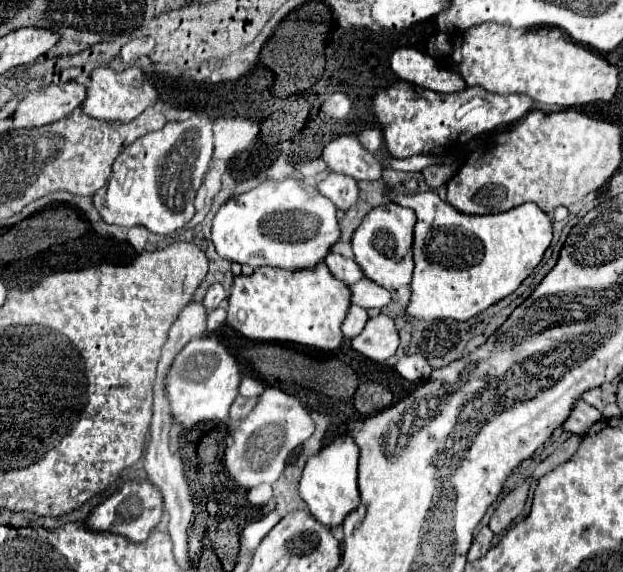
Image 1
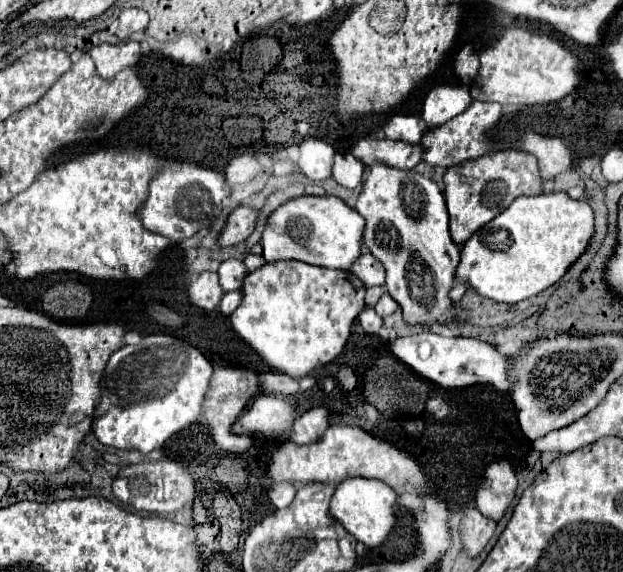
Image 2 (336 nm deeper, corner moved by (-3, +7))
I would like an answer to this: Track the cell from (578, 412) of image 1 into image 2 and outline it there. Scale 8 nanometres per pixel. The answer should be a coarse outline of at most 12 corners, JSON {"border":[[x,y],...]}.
{"border":[[430,331],[392,353],[442,389],[492,383],[508,393],[506,359],[472,337]]}

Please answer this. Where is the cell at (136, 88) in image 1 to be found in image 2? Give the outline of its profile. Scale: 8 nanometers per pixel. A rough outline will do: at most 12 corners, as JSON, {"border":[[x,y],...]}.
{"border":[[138,41],[96,45],[90,57],[104,79],[140,61]]}

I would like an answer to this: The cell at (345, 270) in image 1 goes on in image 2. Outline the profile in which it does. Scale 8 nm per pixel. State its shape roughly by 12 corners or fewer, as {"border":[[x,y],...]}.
{"border":[[364,253],[352,273],[364,287],[384,285],[384,267]]}

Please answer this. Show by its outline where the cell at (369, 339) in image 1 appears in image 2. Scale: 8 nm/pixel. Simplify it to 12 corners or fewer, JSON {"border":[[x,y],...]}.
{"border":[[388,293],[378,299],[376,313],[382,317],[392,315],[398,309]]}

